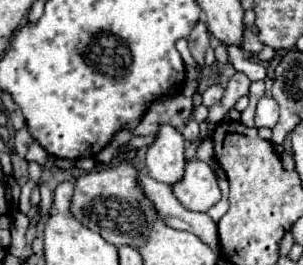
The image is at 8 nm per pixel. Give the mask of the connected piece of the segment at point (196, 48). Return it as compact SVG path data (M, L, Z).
M199 21L191 35L189 35L189 49L191 49L191 55L195 57L195 61L199 65L205 63L205 51L209 47L209 33L207 33L207 25L203 21Z

